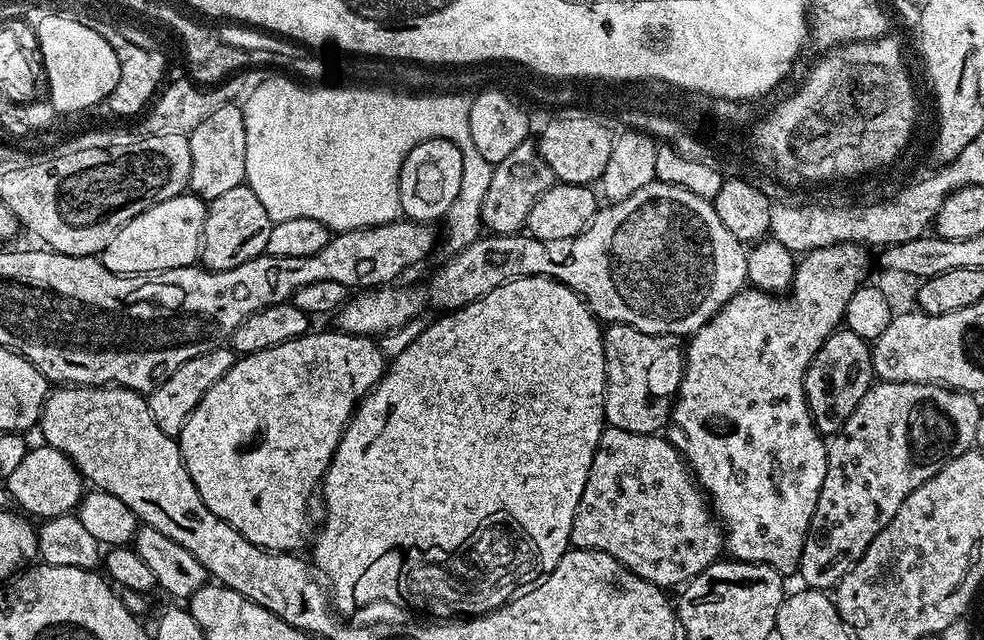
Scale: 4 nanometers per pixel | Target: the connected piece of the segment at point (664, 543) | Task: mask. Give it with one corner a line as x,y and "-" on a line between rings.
605,427
590,466
580,504
574,514
570,540
577,548
599,548
615,556
621,564
661,588
683,585
704,571
721,555
722,528
710,507
709,497
694,479
690,465
664,436
655,431
631,432
626,428

